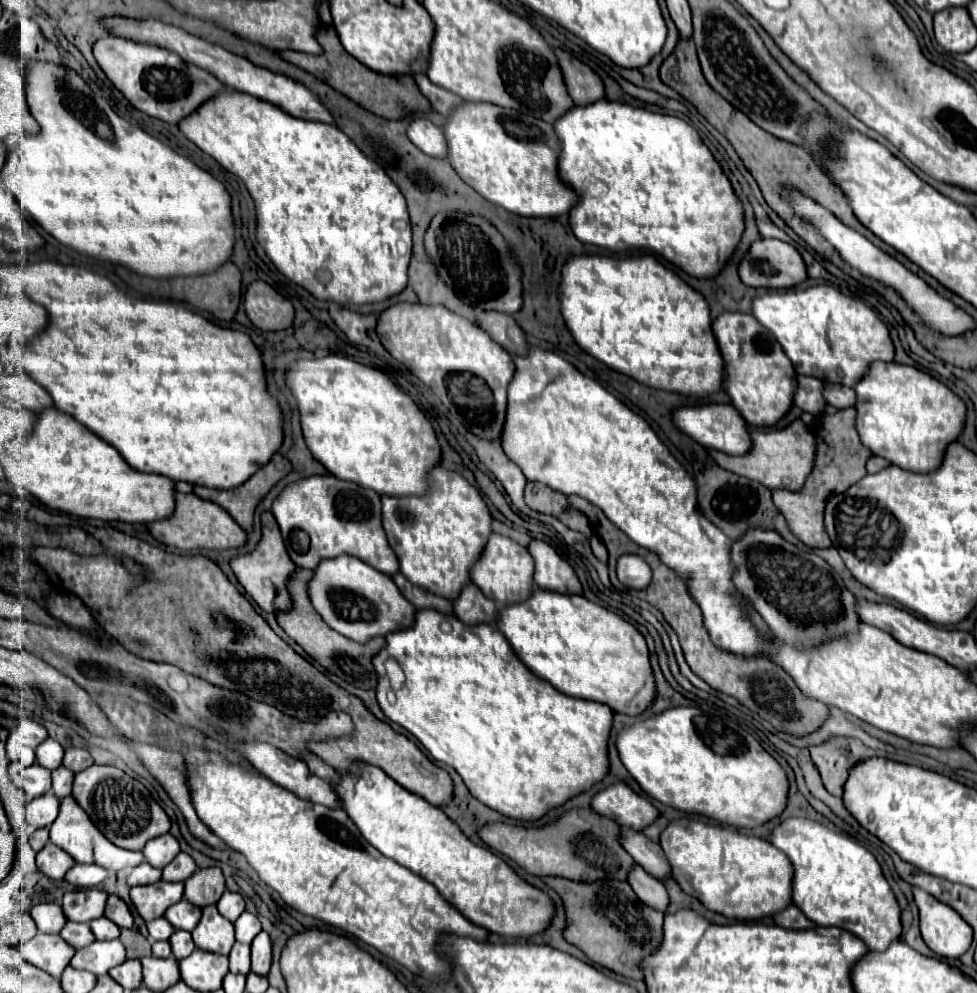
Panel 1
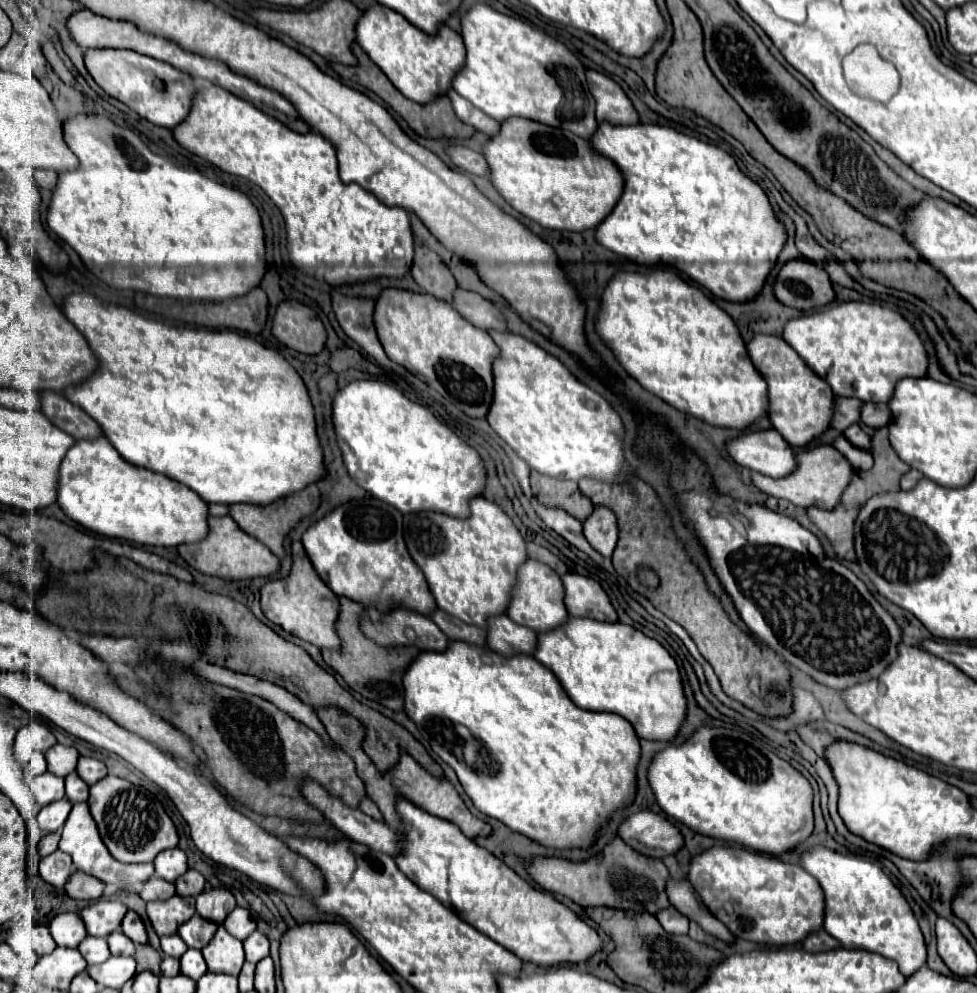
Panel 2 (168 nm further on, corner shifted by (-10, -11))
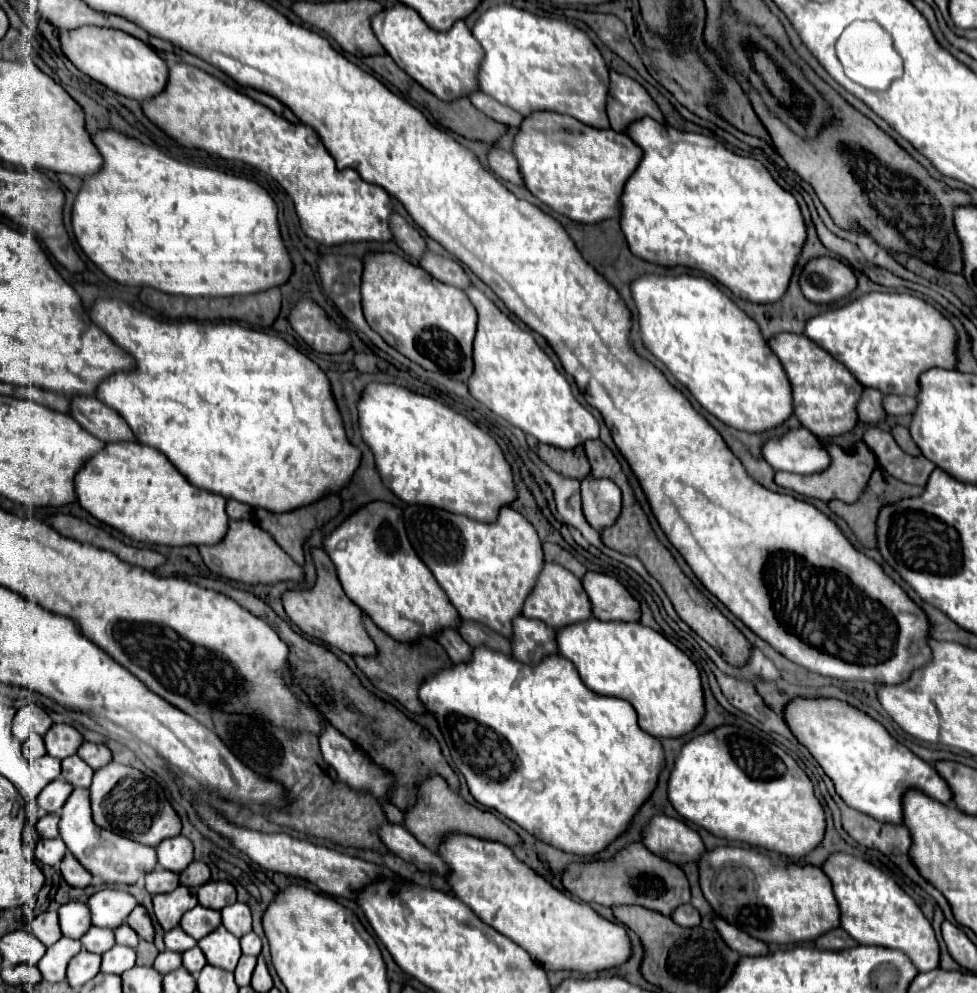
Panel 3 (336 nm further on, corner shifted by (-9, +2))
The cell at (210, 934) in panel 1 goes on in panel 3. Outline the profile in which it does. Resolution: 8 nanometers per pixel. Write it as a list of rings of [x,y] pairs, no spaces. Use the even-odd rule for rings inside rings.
[[[219,926],[217,930],[213,930],[205,938],[201,938],[197,946],[203,950],[203,954],[211,966],[219,966],[229,972],[235,970],[239,956],[241,956],[239,938],[233,936],[225,926]]]

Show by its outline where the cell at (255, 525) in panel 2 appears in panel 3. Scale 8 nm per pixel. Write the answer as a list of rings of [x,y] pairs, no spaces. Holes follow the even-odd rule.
[[[325,496],[313,506],[303,506],[293,512],[273,514],[267,510],[255,510],[255,522],[267,530],[275,542],[303,566],[303,542],[311,536],[313,530],[321,528],[325,522],[333,520],[341,510],[339,496]]]

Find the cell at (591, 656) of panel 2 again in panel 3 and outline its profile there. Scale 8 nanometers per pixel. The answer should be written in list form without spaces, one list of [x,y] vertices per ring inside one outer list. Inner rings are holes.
[[[591,618],[557,630],[557,644],[559,654],[575,664],[581,680],[593,692],[617,696],[631,702],[637,712],[637,724],[643,732],[655,738],[679,738],[693,732],[703,720],[705,700],[697,666],[675,644],[671,644],[653,628],[647,628],[639,622],[601,622],[597,618]]]

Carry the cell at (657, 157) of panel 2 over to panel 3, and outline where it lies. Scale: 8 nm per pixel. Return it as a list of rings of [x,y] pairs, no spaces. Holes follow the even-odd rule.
[[[653,118],[637,120],[627,134],[645,152],[621,196],[621,228],[631,252],[663,268],[685,266],[705,272],[737,298],[757,304],[779,302],[789,288],[795,264],[807,240],[805,220],[795,196],[781,188],[759,160],[737,156],[723,148],[721,142],[717,148],[717,140],[713,138],[663,126]]]

